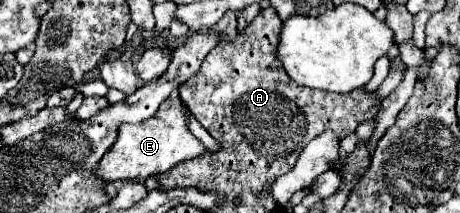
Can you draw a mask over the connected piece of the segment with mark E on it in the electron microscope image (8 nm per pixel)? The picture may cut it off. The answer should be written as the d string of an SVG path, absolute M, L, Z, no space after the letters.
M176 85L174 93L170 93L170 97L160 105L156 117L136 123L136 125L130 125L130 123L120 125L116 143L102 157L98 169L94 169L96 171L94 175L98 179L102 179L104 183L112 183L112 181L120 181L120 179L144 181L156 173L164 173L164 171L172 169L180 161L194 159L200 153L204 153L204 145L188 131L186 107L182 105L182 99L178 97L178 89L180 87Z

